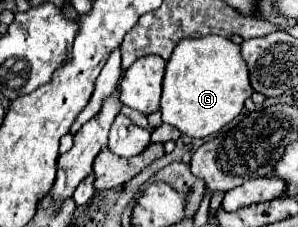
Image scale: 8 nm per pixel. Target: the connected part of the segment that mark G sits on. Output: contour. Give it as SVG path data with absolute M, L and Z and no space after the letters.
M223 36L185 38L175 46L165 68L161 116L165 124L179 128L185 136L205 138L235 120L251 94L249 68L239 44Z

